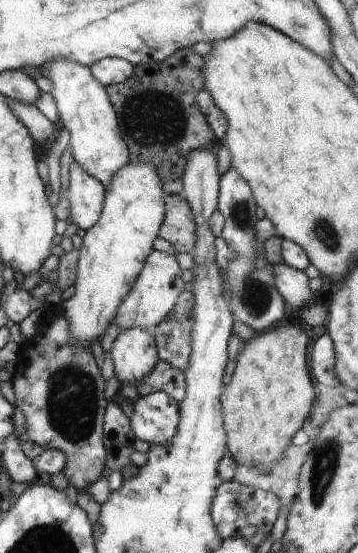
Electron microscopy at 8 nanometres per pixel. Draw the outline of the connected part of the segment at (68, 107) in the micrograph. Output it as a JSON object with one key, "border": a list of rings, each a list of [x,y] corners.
{"border":[[[67,58],[51,60],[42,67],[45,70],[45,76],[53,84],[53,90],[50,93],[55,100],[62,127],[69,132],[74,161],[87,174],[91,174],[95,180],[98,180],[104,188],[107,188],[115,172],[119,172],[130,161],[106,87],[95,80],[95,76],[87,66],[81,66],[79,62],[73,62]]]}

